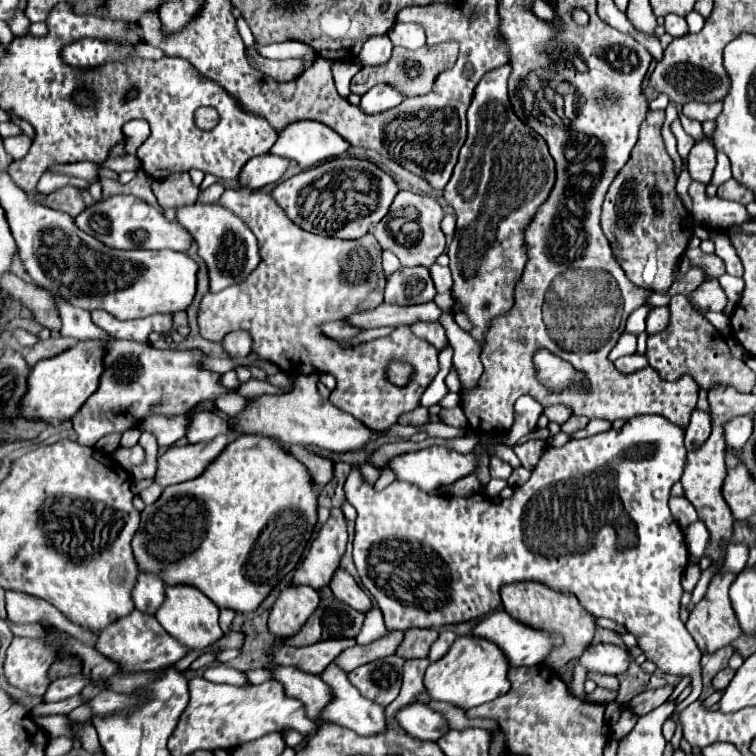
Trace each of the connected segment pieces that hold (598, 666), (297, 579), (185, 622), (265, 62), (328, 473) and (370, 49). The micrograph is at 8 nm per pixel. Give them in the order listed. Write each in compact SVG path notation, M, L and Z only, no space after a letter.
M593 644L581 654L579 662L587 672L621 674L629 666L629 654L625 648L613 644Z
M331 508L329 520L321 526L317 538L311 541L309 552L301 564L301 568L293 574L293 586L313 586L315 590L319 590L321 586L329 584L333 572L339 568L341 558L345 554L345 546L347 546L347 522L345 516L339 508Z
M173 586L165 590L165 602L161 604L161 610L157 610L155 618L165 628L169 636L173 636L177 642L181 642L187 650L205 650L213 646L221 636L219 628L219 608L205 598L205 594L193 590L191 586Z
M253 46L245 48L245 52L247 52L247 58L249 58L253 68L257 68L263 74L275 78L277 82L295 80L297 76L301 76L305 71L305 67L299 60L269 60L269 58L261 56Z
M289 446L287 448L309 472L311 480L313 480L313 486L325 486L331 476L333 476L333 462L323 458L323 456L317 456L315 452L303 448L303 446Z
M387 35L373 36L365 42L357 58L362 66L377 66L389 60L393 48Z

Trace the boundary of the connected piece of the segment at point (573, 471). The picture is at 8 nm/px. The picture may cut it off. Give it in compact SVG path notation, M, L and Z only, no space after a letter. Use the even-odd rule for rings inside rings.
M637 416L625 422L621 430L607 430L589 438L581 440L571 440L561 448L547 448L539 460L539 464L533 468L531 478L515 488L513 498L501 500L499 504L491 502L485 494L473 494L469 498L457 498L457 496L429 496L427 492L421 492L417 486L407 484L407 482L391 482L383 492L375 492L373 486L365 484L357 468L351 470L347 482L345 482L345 498L357 508L357 522L355 522L355 540L353 540L353 560L357 566L357 572L361 576L361 582L365 588L373 588L373 598L379 604L385 624L389 630L409 630L409 628L431 628L431 626L445 626L445 624L457 624L465 620L473 620L479 616L485 616L493 612L495 608L501 606L501 596L499 588L503 584L511 582L525 582L531 578L537 578L533 582L543 582L549 588L557 592L569 592L577 596L581 606L591 612L593 616L605 616L621 626L627 628L637 638L637 646L643 650L645 658L655 662L657 668L665 674L677 674L677 676L689 676L691 678L692 692L675 708L675 712L683 710L689 704L699 699L701 694L701 652L697 650L695 640L687 632L685 624L679 618L679 608L681 608L681 596L683 596L683 586L681 586L681 574L683 566L687 566L687 546L685 546L685 536L679 524L673 520L667 500L671 496L671 486L679 480L681 470L685 468L685 446L683 446L683 434L685 430L677 428L673 422L669 422L663 416Z

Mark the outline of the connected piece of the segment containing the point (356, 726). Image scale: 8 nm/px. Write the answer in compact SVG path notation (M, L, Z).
M329 664L321 678L333 688L333 702L325 708L323 718L351 728L361 736L377 736L389 730L385 708L363 698L347 680L347 674L335 664Z

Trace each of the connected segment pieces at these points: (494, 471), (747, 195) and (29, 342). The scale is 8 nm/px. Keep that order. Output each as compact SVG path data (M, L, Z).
M491 456L489 468L491 468L491 478L503 478L503 480L507 480L511 476L511 472L513 472L513 468L507 462L499 460L497 456Z
M729 178L727 182L723 182L723 184L717 188L717 196L723 198L723 200L739 202L739 204L743 204L743 206L747 206L749 202L753 202L753 192L747 190L745 186L741 186L735 178Z
M13 328L13 338L19 342L19 344L25 344L25 346L33 346L35 342L37 342L37 338L31 334L31 332L27 332L27 330L23 330L23 328Z

